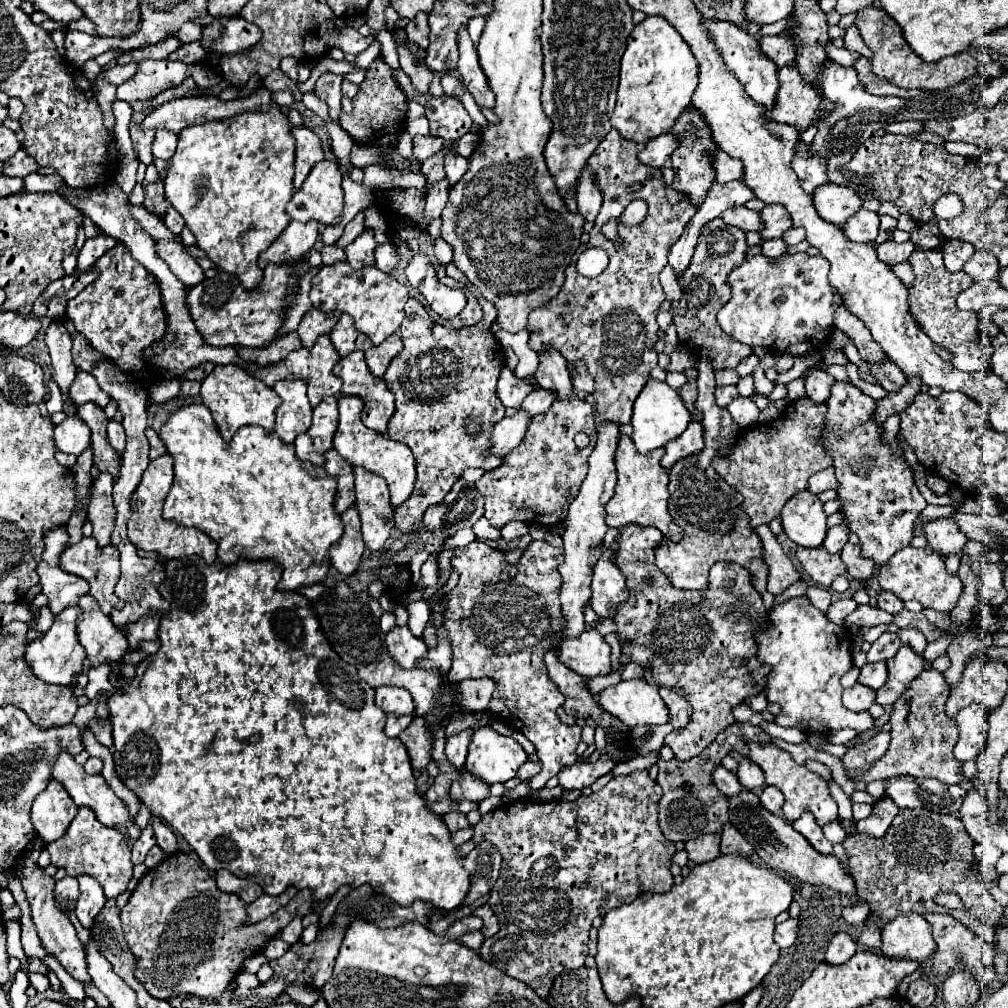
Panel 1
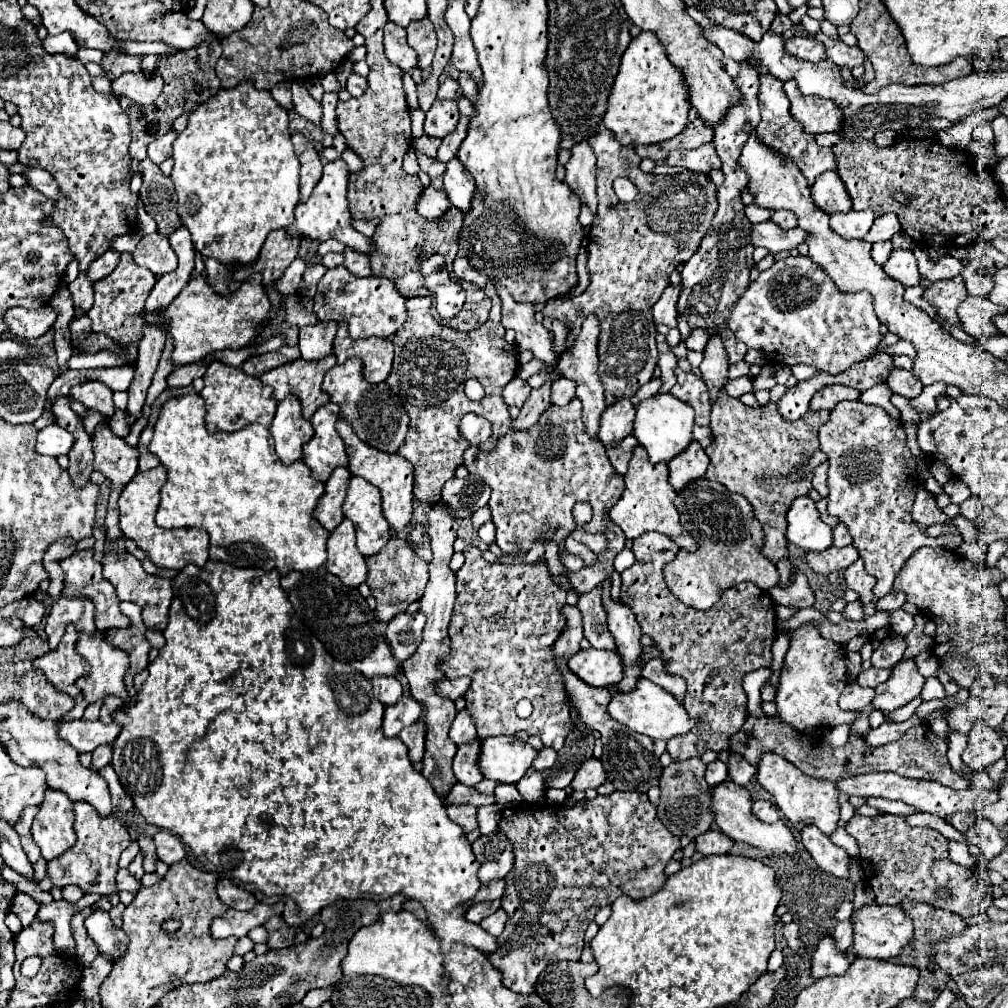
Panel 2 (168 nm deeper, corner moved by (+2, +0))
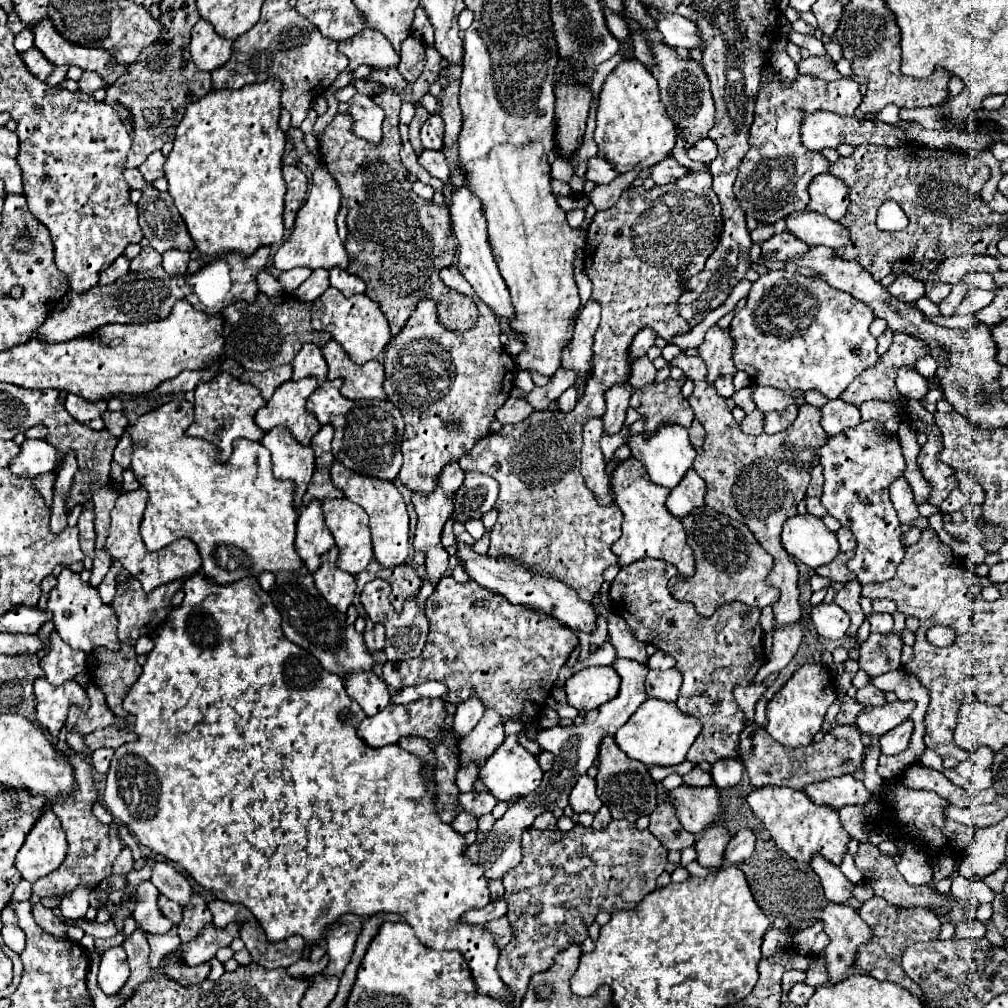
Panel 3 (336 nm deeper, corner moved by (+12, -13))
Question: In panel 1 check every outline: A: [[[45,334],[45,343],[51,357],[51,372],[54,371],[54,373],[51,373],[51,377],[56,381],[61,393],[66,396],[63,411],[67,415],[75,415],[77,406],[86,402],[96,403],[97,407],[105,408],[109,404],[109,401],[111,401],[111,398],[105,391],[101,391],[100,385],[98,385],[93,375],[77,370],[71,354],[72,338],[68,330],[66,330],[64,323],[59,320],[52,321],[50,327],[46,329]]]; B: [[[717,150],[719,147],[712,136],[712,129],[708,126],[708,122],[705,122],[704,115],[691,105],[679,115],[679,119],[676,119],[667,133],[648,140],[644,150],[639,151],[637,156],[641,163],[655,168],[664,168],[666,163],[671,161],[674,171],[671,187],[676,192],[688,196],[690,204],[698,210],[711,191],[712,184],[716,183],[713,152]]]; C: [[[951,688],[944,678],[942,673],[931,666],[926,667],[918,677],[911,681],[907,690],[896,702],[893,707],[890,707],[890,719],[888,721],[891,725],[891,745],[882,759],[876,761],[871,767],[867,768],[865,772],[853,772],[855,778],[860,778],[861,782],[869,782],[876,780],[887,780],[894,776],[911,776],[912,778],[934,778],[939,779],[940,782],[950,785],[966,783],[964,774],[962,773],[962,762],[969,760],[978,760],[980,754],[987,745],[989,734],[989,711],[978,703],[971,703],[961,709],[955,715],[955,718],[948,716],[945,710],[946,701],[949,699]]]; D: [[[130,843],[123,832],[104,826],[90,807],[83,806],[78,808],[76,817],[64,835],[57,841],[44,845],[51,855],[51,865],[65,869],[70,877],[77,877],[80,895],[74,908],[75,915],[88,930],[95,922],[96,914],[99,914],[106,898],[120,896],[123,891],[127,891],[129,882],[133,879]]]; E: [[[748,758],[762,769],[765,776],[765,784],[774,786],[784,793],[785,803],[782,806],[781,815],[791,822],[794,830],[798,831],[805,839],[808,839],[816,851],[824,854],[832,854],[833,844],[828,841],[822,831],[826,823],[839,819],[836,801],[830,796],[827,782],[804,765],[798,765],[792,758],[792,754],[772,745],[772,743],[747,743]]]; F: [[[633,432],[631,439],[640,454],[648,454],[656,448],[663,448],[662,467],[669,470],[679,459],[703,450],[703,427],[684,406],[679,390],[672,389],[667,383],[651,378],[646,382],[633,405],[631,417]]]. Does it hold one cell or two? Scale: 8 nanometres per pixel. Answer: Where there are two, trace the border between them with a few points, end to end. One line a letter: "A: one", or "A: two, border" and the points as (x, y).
A: two, border (77, 370), (67, 388), (67, 396), (76, 406)
B: two, border (668, 132), (676, 141), (676, 148), (671, 153), (670, 160)
C: two, border (955, 718), (954, 722), (958, 735), (952, 753), (961, 762)
D: two, border (76, 876), (83, 873), (89, 874), (107, 897)
E: two, border (791, 822), (805, 811), (809, 811), (821, 826)
F: two, border (693, 418), (687, 423), (683, 431), (666, 442), (663, 448)

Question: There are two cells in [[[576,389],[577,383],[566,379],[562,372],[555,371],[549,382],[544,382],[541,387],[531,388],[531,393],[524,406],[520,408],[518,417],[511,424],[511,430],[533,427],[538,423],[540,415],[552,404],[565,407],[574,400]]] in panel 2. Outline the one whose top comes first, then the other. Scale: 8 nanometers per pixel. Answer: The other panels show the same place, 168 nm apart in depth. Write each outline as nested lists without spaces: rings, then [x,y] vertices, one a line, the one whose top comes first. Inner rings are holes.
[[[555,371],[549,382],[544,382],[541,387],[531,388],[531,393],[526,398],[524,406],[520,408],[518,417],[511,424],[511,430],[524,430],[538,423],[540,415],[553,404],[551,401],[552,384],[561,377],[563,377],[563,373]]]
[[[561,377],[558,381],[554,382],[551,387],[551,401],[558,407],[565,407],[568,403],[574,400],[576,396],[577,383]]]

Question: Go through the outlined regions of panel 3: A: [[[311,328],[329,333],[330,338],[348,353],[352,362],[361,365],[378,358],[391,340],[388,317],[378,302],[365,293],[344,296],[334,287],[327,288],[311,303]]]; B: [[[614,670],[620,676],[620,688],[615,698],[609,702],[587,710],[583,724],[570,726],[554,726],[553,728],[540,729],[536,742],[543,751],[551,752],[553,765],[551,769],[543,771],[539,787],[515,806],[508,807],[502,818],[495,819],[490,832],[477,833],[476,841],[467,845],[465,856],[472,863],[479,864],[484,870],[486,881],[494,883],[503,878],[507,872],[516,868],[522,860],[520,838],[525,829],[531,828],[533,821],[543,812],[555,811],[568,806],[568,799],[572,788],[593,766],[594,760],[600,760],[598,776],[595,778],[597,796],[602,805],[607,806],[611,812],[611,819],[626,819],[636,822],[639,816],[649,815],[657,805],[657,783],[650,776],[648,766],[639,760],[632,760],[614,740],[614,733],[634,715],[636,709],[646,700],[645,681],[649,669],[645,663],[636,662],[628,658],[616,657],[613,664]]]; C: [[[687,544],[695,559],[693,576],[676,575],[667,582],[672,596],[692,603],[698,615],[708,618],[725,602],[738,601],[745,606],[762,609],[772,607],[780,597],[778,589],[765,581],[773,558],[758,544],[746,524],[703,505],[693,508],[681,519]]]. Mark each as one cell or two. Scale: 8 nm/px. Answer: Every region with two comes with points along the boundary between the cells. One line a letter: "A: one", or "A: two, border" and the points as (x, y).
A: one
B: two, border (613, 737), (607, 734), (599, 742), (597, 757)
C: one

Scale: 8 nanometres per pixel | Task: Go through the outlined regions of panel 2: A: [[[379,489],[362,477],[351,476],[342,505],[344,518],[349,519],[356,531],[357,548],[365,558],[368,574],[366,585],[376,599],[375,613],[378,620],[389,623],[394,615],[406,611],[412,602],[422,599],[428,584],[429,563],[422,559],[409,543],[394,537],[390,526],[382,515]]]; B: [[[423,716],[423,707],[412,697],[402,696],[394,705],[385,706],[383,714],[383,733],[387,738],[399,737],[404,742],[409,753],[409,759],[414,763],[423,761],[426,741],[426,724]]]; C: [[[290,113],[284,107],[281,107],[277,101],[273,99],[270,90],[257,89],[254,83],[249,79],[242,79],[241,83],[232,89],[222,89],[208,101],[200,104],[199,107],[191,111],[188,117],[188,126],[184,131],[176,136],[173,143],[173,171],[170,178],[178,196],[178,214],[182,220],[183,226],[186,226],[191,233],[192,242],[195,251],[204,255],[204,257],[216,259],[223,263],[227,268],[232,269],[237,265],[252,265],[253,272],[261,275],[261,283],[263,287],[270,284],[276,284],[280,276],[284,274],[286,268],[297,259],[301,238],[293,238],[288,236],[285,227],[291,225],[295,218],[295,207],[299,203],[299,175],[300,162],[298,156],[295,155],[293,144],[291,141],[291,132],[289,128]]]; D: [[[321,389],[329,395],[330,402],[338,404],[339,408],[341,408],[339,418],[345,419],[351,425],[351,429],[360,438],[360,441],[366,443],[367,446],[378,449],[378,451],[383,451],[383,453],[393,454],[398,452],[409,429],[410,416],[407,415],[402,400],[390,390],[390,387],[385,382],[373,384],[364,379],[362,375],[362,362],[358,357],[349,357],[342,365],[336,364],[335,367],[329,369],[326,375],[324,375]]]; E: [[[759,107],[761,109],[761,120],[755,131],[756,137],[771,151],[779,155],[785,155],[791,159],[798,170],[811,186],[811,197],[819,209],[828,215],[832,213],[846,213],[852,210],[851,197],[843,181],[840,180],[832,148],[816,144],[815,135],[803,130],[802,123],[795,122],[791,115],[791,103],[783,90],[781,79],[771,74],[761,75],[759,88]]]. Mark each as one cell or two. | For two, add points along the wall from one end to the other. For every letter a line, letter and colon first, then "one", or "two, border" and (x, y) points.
A: two, border (392, 535), (375, 554), (364, 557)
B: two, border (421, 719), (409, 724), (396, 735)
C: two, border (284, 228), (275, 228), (265, 237), (264, 242), (259, 248), (257, 258), (252, 264)
D: one
E: two, border (835, 169), (825, 170), (810, 185)

